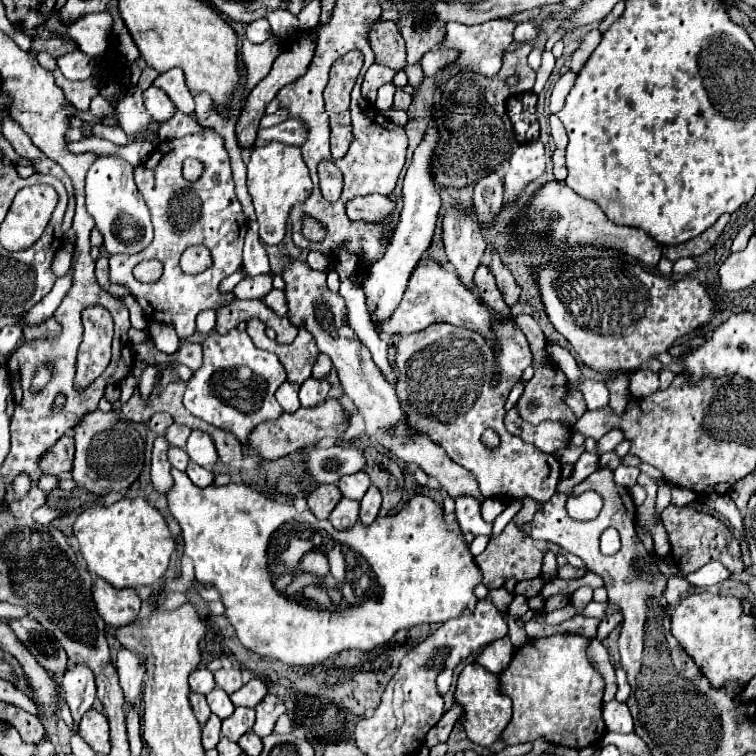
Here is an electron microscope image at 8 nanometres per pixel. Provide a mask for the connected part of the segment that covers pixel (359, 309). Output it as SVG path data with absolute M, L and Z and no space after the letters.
M344 279L340 285L340 295L346 301L346 319L348 327L356 333L356 337L370 349L372 359L390 383L396 382L396 373L388 361L388 345L384 339L380 339L370 313L366 309L366 295L362 291L362 285L356 285L350 279Z

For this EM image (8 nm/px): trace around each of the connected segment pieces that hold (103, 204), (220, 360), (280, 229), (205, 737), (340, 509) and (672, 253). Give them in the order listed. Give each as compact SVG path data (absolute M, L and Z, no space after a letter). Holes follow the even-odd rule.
M100 155L98 161L94 161L86 175L86 209L94 217L96 229L104 237L104 249L110 255L136 255L152 243L150 213L136 189L130 163L118 157L104 155Z
M232 329L226 335L212 333L202 345L204 361L186 383L184 407L206 423L234 433L238 441L246 445L256 425L282 415L274 391L286 381L284 365L276 355L256 349L248 333L238 329Z
M268 143L264 147L254 147L248 161L248 193L254 201L260 239L268 245L278 245L286 233L286 221L290 207L296 201L304 201L312 191L312 181L302 153L294 145Z
M210 715L208 723L202 727L202 747L204 749L214 749L220 741L220 725L222 721L216 715Z
M342 497L328 519L336 529L350 529L358 521L358 501Z
M724 213L710 229L706 229L706 231L700 233L698 237L686 241L686 243L682 243L682 245L664 247L664 251L662 251L664 257L668 257L668 259L674 263L674 261L678 261L680 257L698 257L698 255L706 253L706 251L716 243L716 239L720 237L720 233L724 231L724 227L726 227L728 221L730 221L730 215ZM678 253L682 253L682 255L678 255Z

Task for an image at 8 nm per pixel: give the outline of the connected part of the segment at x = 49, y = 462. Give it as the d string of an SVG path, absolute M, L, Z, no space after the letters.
M66 433L44 453L42 473L56 477L62 473L70 473L72 461L74 461L74 439L72 433Z

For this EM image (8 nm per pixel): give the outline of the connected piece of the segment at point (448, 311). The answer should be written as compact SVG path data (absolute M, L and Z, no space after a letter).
M424 255L424 259L416 265L416 271L412 271L408 287L404 291L404 297L400 301L400 305L396 307L396 311L388 317L378 321L378 331L382 337L394 337L394 335L410 335L416 333L420 329L426 329L428 325L432 325L434 321L446 321L458 327L466 327L472 331L478 331L484 337L492 337L490 333L490 317L502 319L502 315L494 313L486 303L482 303L478 299L478 295L470 293L456 277L454 271L448 271L446 267L442 267L436 259L432 259L430 255Z

